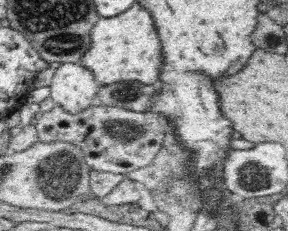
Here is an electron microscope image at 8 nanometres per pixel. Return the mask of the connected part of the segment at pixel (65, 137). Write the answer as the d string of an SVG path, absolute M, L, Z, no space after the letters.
M55 103L52 110L43 112L41 118L34 120L34 127L41 142L68 142L82 150L84 159L91 170L126 175L137 168L143 168L153 159L165 138L168 126L164 117L155 115L150 110L135 112L116 106L89 106L80 114L69 114L62 106Z

